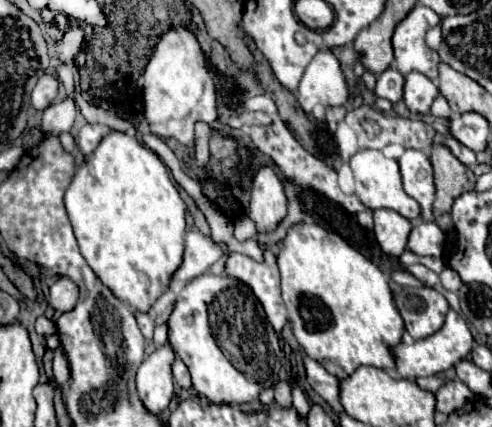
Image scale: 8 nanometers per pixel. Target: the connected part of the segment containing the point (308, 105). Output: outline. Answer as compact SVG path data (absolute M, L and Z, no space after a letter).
M316 53L314 59L310 61L310 65L306 67L302 79L300 79L300 87L296 91L296 97L298 97L298 103L302 105L302 109L312 115L312 109L314 105L320 101L322 105L344 105L350 97L350 91L348 91L348 85L346 85L346 79L342 75L342 69L340 69L340 63L338 59L332 55L332 53Z

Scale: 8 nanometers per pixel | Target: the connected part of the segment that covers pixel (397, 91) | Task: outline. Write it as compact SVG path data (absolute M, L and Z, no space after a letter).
M386 69L384 73L378 75L378 83L376 83L374 93L378 97L392 101L392 103L400 101L404 95L404 75L398 73L396 69Z

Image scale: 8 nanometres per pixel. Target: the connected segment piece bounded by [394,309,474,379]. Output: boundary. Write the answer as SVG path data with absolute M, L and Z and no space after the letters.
M450 309L440 331L436 331L434 335L430 335L426 339L414 341L412 345L400 343L400 345L394 347L398 377L400 379L418 379L418 377L428 377L428 375L436 375L436 373L448 371L458 361L468 357L468 353L472 349L472 343L474 343L474 339L472 339L472 333L470 333L466 321L456 311Z

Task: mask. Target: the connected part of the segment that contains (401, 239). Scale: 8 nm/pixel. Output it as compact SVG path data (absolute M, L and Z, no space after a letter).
M392 209L374 211L374 239L388 255L398 257L406 249L412 223Z

